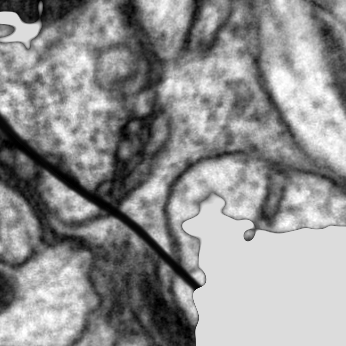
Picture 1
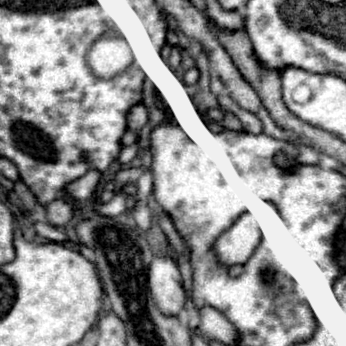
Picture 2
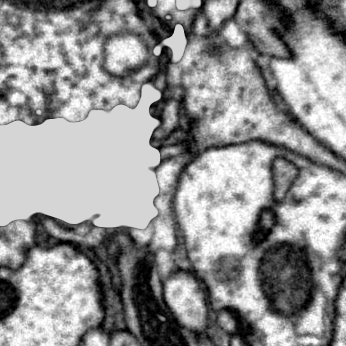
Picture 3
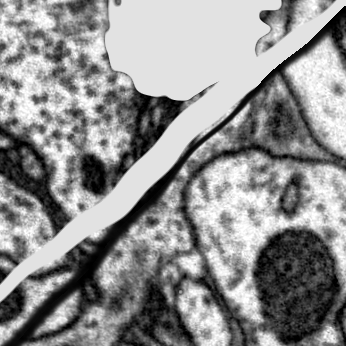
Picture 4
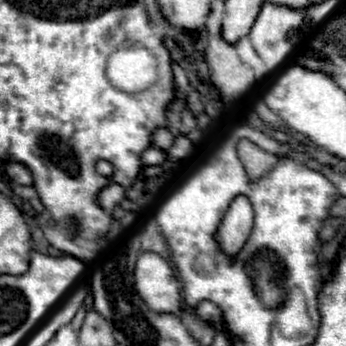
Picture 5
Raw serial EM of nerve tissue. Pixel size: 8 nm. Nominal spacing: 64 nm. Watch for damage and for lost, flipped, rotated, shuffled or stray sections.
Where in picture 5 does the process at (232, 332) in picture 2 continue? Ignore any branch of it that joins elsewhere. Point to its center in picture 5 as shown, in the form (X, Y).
(208, 314)

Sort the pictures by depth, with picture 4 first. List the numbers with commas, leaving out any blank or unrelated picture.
4, 1, 3, 5, 2

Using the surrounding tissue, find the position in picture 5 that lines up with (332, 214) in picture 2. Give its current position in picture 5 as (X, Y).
(306, 220)

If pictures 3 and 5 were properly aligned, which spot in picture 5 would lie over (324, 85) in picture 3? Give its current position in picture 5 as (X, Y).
(306, 82)

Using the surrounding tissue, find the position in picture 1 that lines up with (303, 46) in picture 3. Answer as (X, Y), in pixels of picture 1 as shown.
(298, 53)

